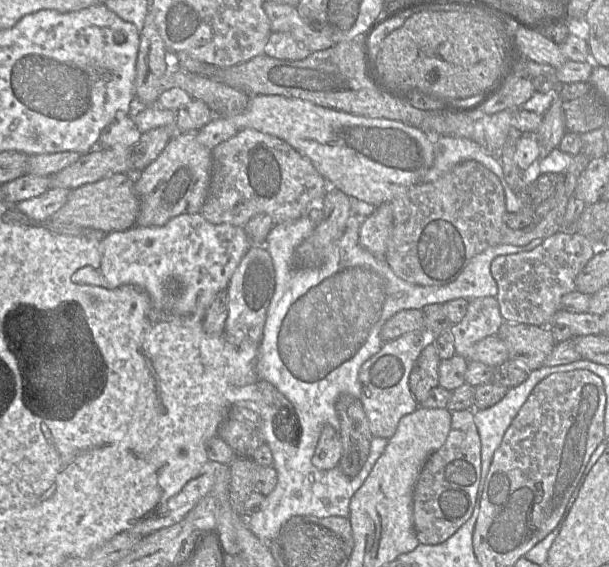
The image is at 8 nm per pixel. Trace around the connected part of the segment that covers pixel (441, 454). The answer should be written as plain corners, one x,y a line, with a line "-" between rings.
474,409
451,412
451,428
443,446
426,460
413,491
413,523
420,544
437,545
449,539
472,515
481,478
481,441

